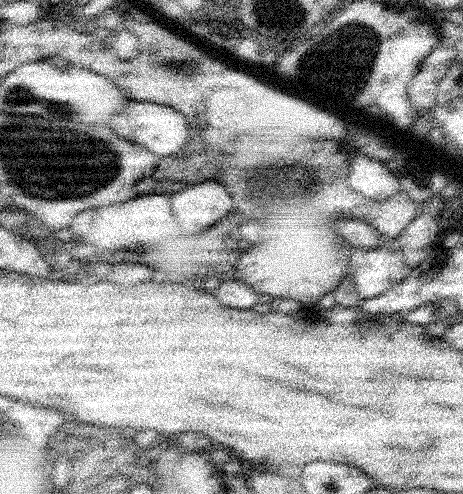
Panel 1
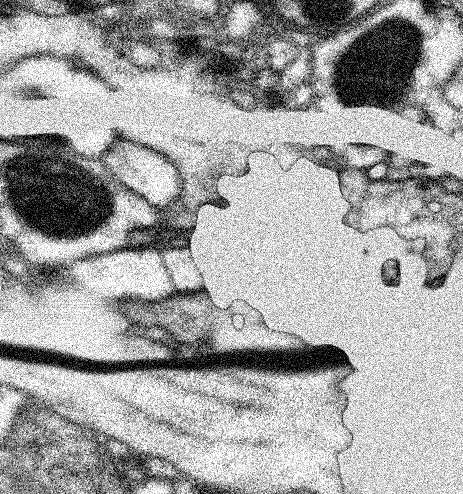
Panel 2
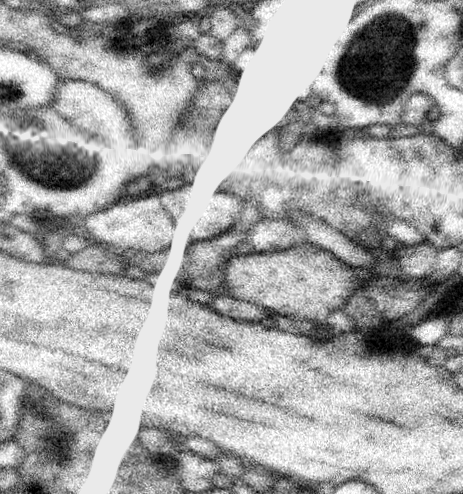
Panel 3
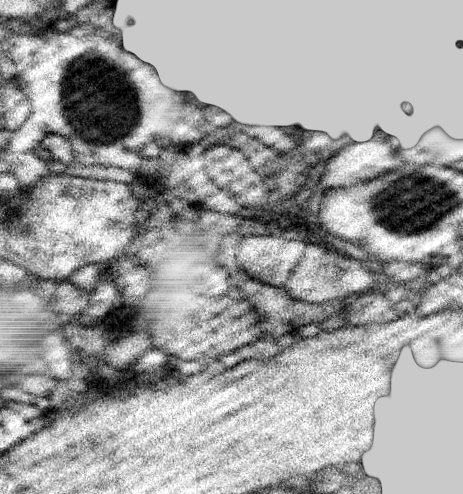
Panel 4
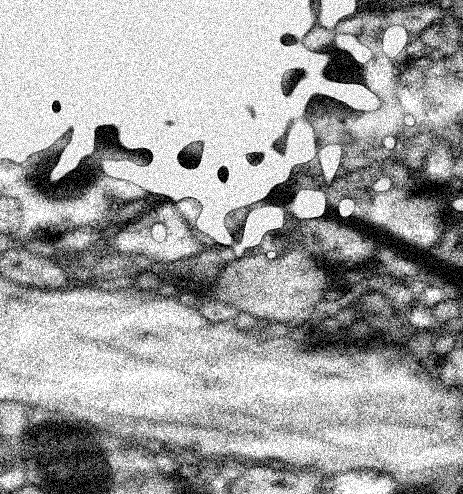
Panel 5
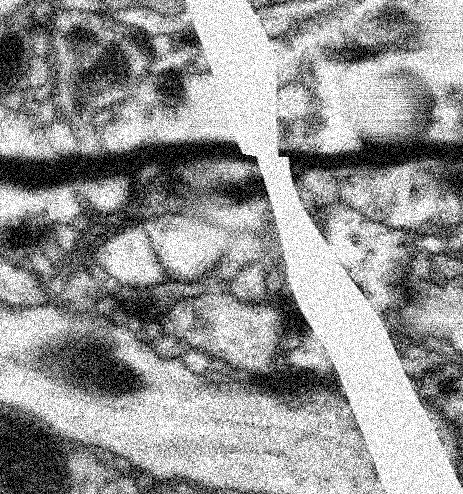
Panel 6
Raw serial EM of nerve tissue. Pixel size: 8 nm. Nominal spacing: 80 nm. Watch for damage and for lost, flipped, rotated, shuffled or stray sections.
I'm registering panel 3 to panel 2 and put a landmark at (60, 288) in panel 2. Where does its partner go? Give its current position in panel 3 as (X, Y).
(62, 231)

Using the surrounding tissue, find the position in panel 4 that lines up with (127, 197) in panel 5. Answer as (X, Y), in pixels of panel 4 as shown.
(351, 236)

